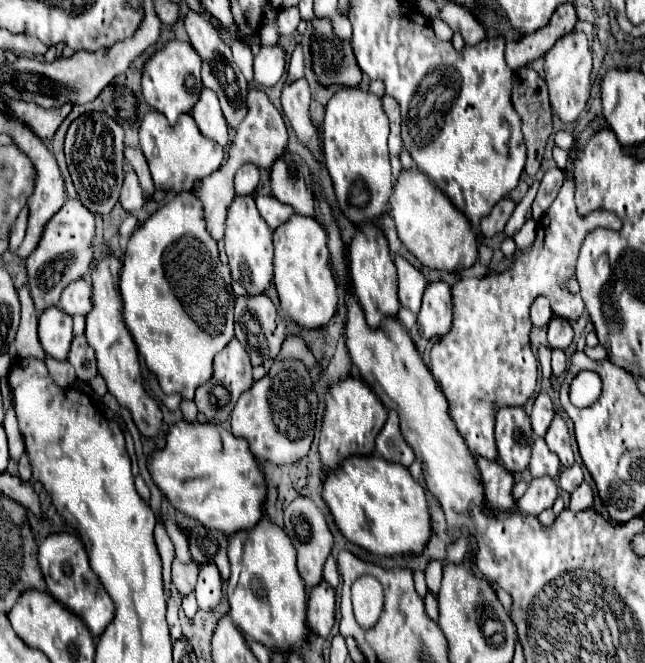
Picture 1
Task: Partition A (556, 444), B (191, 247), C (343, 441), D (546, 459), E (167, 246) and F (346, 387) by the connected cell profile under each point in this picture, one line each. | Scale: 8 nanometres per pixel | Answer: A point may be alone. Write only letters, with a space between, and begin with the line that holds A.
A
B E
C F
D

